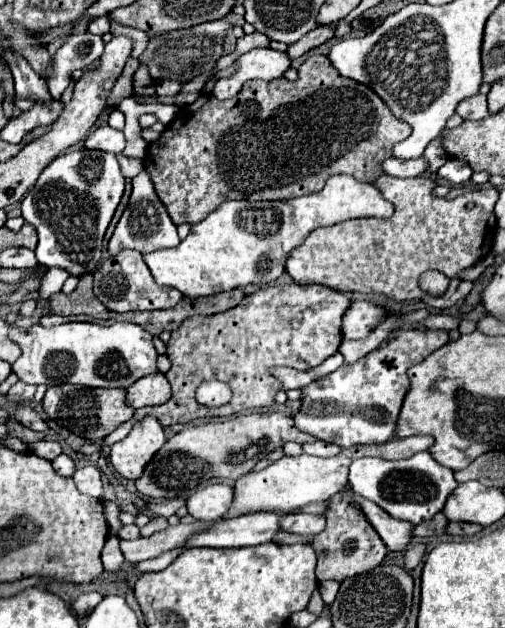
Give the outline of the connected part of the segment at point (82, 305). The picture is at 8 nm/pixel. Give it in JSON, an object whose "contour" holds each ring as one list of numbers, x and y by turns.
{"contour":[[84,273,80,277,78,287,74,289,74,293,66,295,66,293,54,293,50,297,50,305,52,311,56,315,94,315,96,319,108,319,110,311,94,297,92,293,92,275]]}

